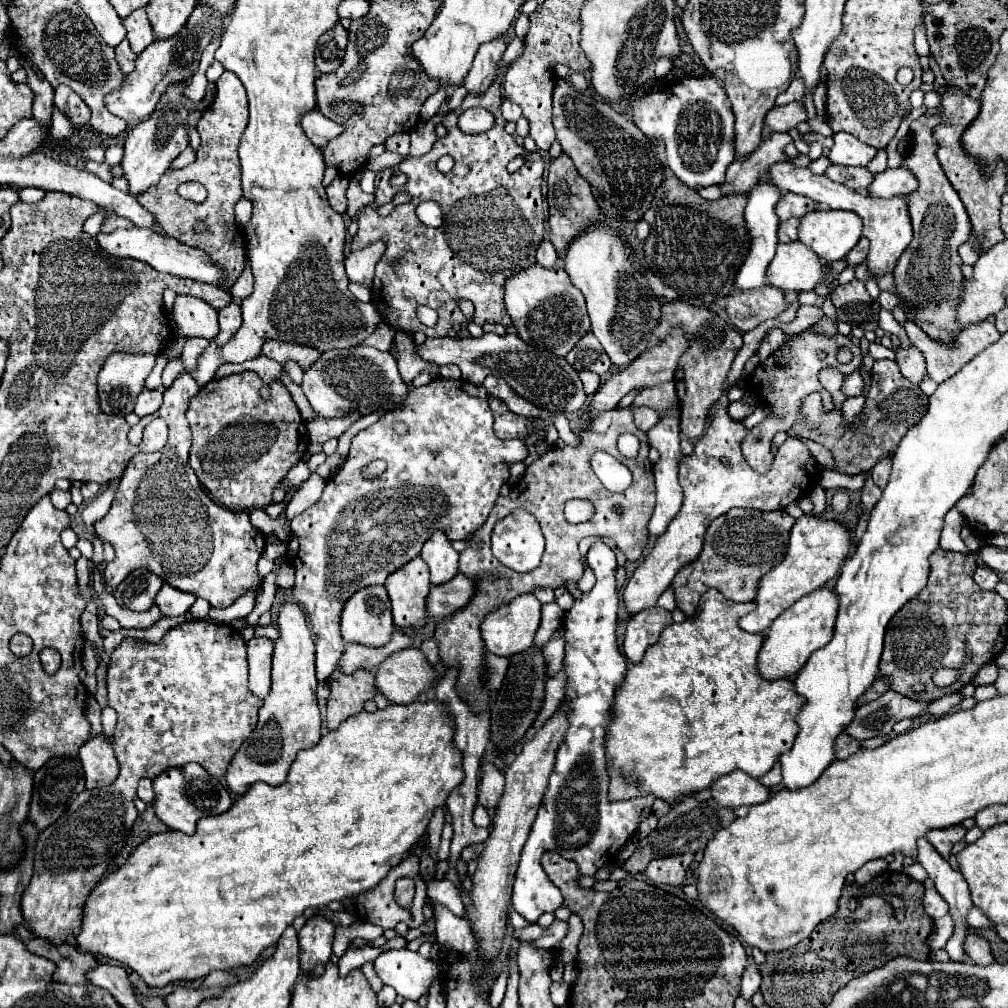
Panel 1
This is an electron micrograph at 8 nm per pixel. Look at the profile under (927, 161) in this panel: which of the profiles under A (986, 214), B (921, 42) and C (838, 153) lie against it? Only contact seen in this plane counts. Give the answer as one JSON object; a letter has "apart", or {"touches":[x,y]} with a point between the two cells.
{"A":{"touches":[947,177]},"B":"apart","C":"apart"}

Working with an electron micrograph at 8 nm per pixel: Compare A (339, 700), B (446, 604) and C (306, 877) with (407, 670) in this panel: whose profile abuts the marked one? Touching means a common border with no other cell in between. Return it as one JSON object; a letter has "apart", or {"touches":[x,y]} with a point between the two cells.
{"A":{"touches":[374,680]},"B":"apart","C":{"touches":[402,703]}}

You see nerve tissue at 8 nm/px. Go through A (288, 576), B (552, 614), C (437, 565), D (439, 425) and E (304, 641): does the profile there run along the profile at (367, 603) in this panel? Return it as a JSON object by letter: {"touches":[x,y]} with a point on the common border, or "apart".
{"A":"apart","B":"apart","C":"apart","D":{"touches":[347,601]},"E":"apart"}

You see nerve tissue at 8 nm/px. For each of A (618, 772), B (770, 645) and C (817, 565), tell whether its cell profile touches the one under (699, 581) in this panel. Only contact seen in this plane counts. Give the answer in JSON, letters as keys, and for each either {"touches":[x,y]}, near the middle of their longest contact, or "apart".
{"A":{"touches":[723,595]},"B":"apart","C":{"touches":[778,563]}}

